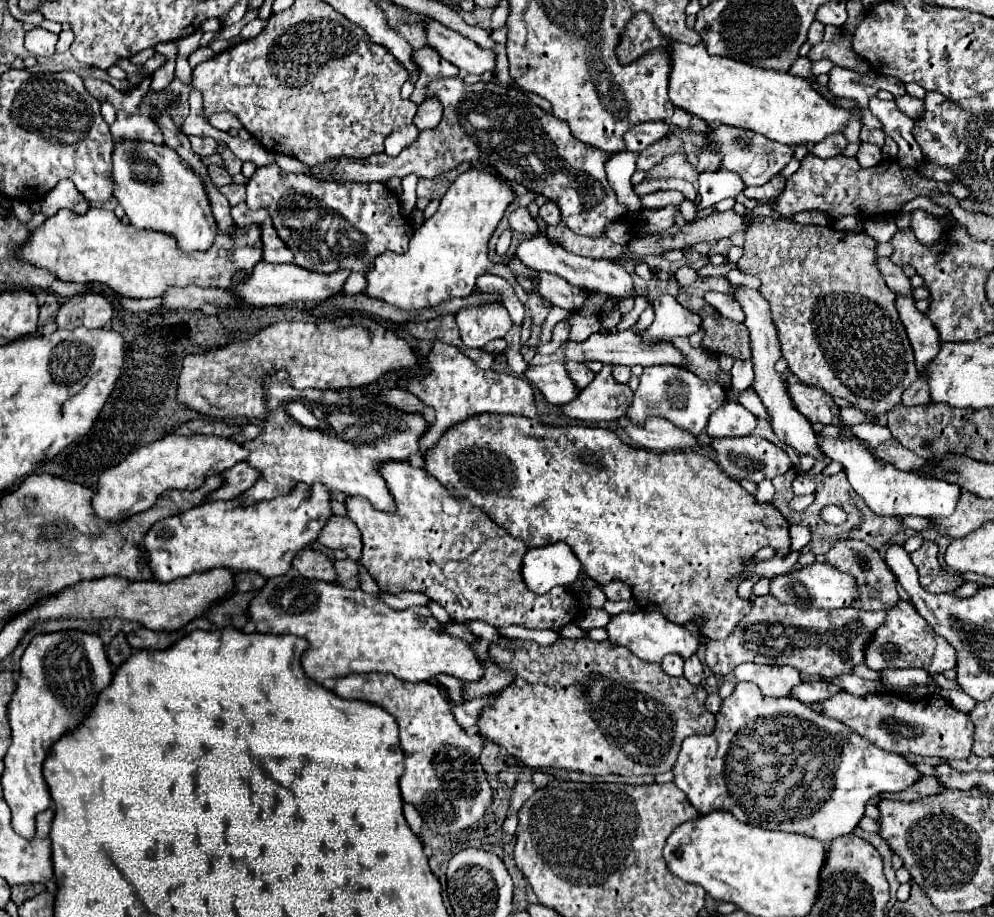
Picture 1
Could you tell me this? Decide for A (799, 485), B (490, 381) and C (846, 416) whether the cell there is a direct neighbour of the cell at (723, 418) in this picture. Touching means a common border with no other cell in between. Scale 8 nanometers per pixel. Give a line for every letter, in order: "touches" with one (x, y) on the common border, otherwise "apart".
A: apart
B: apart
C: apart

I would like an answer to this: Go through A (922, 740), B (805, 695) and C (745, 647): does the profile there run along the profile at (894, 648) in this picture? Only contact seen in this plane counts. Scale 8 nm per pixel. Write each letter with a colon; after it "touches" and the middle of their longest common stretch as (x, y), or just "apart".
A: apart
B: apart
C: touches (872, 634)

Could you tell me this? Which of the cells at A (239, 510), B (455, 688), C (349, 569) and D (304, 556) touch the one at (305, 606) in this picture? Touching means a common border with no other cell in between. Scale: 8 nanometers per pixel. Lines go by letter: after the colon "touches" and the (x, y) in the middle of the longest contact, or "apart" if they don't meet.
A: touches (279, 575)
B: touches (451, 675)
C: touches (345, 587)
D: touches (312, 578)

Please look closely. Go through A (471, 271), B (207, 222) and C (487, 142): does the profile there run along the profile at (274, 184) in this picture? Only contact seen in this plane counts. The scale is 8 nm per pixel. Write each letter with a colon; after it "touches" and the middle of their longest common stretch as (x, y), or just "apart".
A: touches (392, 251)
B: apart
C: touches (355, 182)

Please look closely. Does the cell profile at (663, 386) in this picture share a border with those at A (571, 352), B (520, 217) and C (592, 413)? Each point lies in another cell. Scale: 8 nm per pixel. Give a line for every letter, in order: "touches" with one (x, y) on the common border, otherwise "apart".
A: touches (664, 364)
B: apart
C: touches (630, 405)

